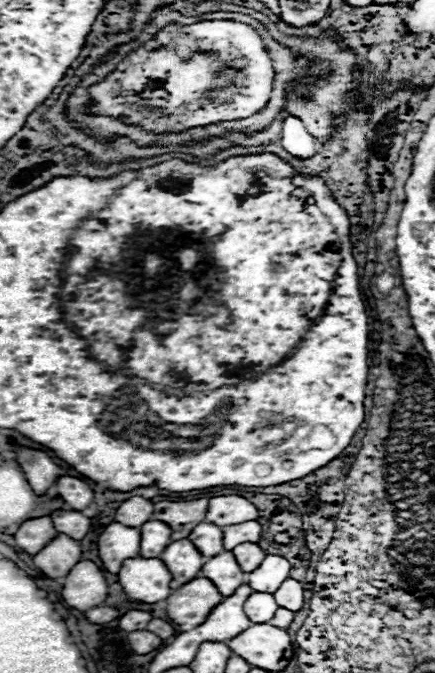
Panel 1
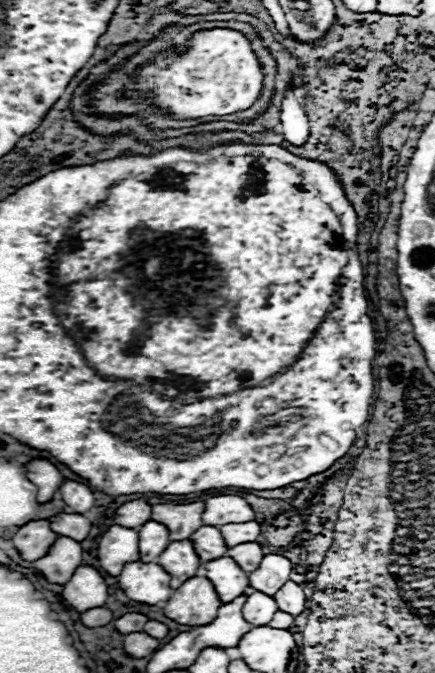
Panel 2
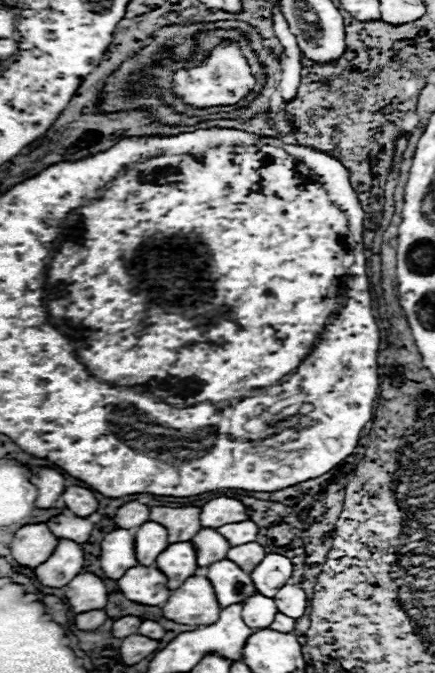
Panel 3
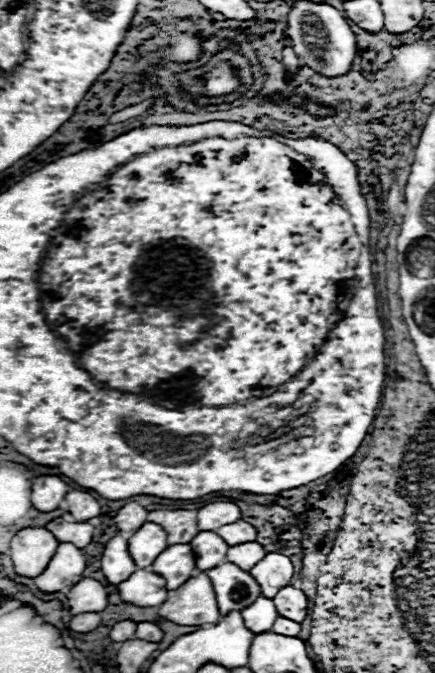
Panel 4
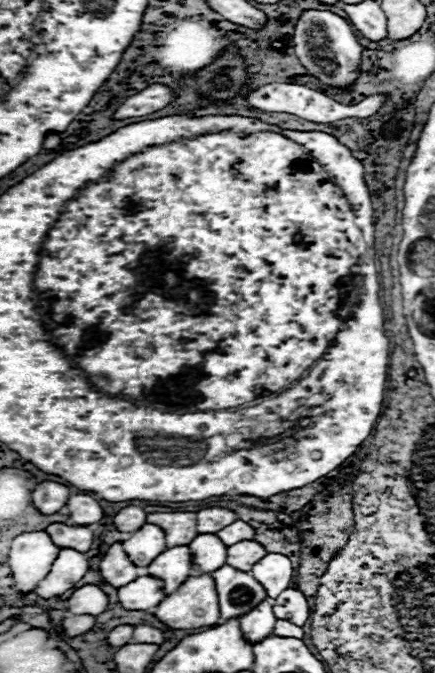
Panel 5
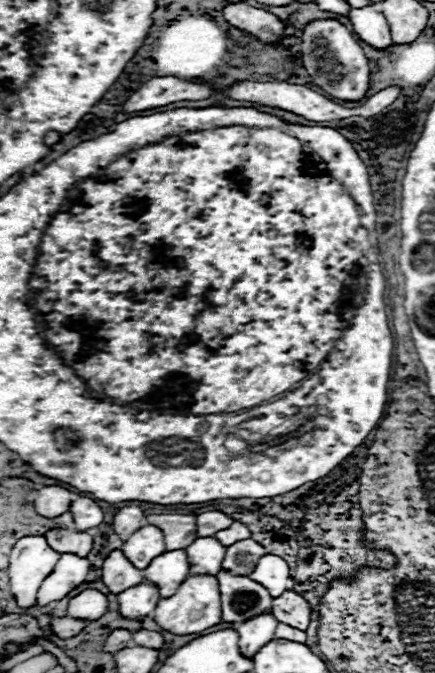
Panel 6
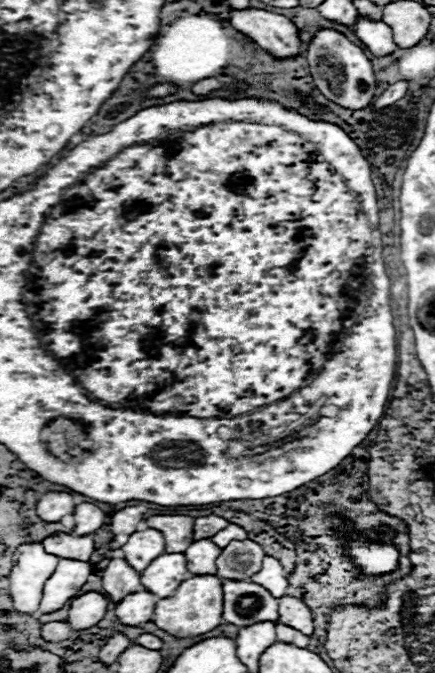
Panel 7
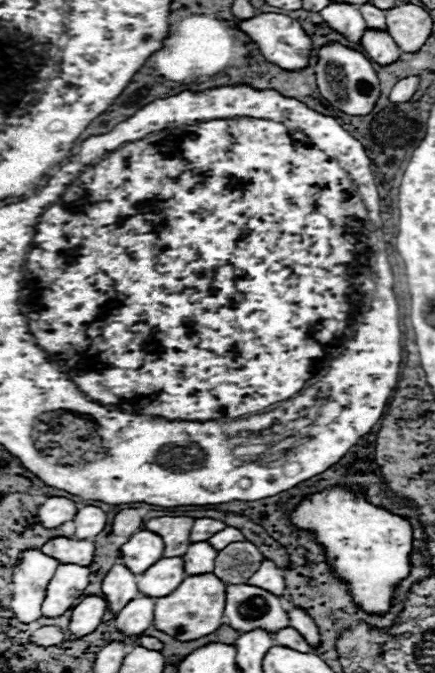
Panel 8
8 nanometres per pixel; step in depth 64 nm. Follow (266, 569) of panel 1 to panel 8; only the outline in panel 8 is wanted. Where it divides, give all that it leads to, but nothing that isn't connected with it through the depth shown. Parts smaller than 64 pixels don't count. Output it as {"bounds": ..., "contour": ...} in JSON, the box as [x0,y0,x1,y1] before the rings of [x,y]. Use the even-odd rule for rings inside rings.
{"bounds":[248,560,286,596],"contour":[[[264,560],[264,562],[262,562],[262,566],[260,566],[258,572],[248,580],[248,584],[250,584],[250,586],[258,586],[258,588],[262,588],[262,590],[268,590],[270,594],[276,594],[276,596],[280,596],[280,594],[284,592],[284,588],[286,588],[284,578],[282,578],[282,574],[280,574],[280,568],[278,568],[274,562],[270,562],[270,560]]]}

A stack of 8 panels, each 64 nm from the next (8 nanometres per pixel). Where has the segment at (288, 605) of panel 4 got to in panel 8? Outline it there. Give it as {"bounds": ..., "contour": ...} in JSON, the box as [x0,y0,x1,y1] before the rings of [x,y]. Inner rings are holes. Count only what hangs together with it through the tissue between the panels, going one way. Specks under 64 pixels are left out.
{"bounds":[288,608,320,652],"contour":[[[298,608],[288,610],[288,614],[290,614],[290,626],[294,626],[302,634],[302,638],[306,638],[306,642],[312,648],[312,652],[316,652],[316,648],[320,646],[320,632],[318,632],[314,620],[310,616],[306,616]]]}

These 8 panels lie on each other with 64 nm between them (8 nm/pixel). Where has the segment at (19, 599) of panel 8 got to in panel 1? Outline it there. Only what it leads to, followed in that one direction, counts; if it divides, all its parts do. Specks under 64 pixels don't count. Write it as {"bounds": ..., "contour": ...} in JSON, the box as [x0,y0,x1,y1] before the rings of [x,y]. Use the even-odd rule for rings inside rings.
{"bounds":[14,516,58,556],"contour":[[[40,516],[40,518],[32,518],[26,524],[22,524],[18,532],[14,534],[14,540],[16,540],[16,546],[22,548],[26,554],[36,556],[56,536],[58,532],[52,526],[52,518]]]}

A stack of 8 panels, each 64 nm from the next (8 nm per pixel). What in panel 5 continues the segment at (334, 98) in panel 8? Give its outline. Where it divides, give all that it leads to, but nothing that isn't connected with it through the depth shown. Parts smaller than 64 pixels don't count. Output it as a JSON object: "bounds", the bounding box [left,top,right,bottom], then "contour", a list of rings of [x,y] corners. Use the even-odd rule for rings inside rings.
{"bounds":[294,10,362,88],"contour":[[[308,10],[294,28],[294,50],[300,64],[324,86],[344,88],[356,84],[362,66],[362,46],[344,18],[326,10]]]}

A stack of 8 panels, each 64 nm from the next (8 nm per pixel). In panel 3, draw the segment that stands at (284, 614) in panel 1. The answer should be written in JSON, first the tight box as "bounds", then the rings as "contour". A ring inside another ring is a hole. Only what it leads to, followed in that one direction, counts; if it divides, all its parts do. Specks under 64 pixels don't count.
{"bounds":[270,612,296,634],"contour":[[[280,612],[276,614],[274,622],[270,624],[270,628],[272,628],[272,630],[278,630],[278,632],[286,632],[286,634],[294,632],[294,626],[296,626],[296,620],[294,620],[294,618],[288,618],[288,616],[280,614]]]}

